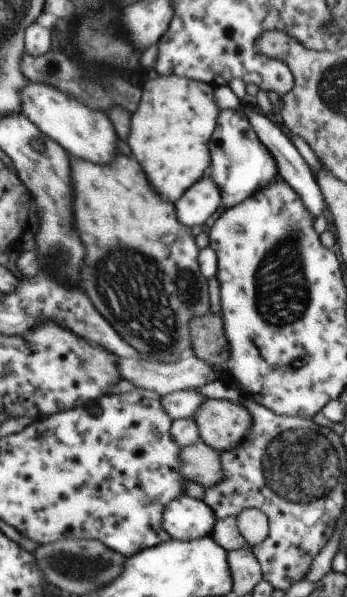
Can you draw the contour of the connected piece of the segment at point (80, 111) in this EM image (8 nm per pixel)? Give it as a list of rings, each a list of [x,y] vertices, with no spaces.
[[[27,81],[21,89],[22,109],[29,121],[38,126],[42,134],[48,135],[58,145],[70,151],[70,155],[82,157],[94,163],[110,163],[116,151],[116,133],[110,119],[101,110],[90,108],[72,94],[66,94],[45,82]]]

